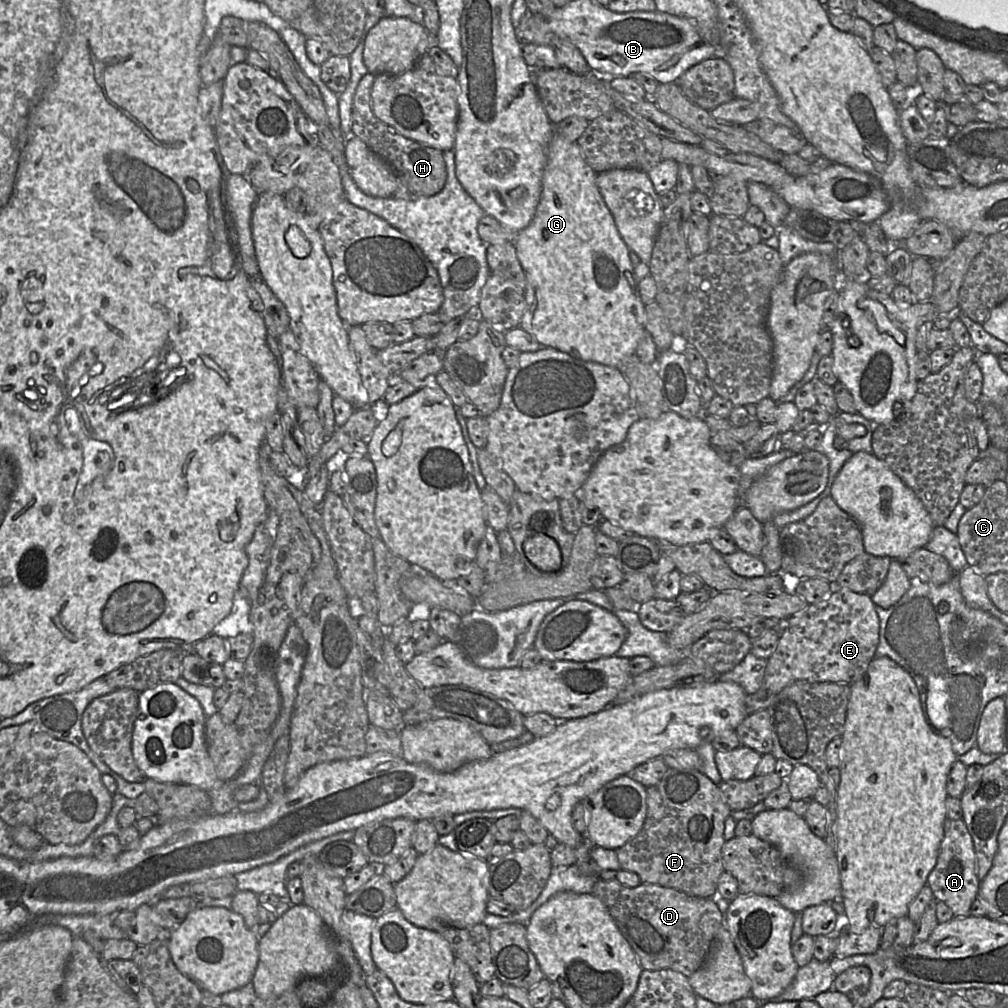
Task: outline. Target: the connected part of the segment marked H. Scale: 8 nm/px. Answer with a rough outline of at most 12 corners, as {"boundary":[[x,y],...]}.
{"boundary":[[375,74],[356,87],[351,135],[393,169],[392,197],[439,193],[443,152],[400,135],[371,109]]}

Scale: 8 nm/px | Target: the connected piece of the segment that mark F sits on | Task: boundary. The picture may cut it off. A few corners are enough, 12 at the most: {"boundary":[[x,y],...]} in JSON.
{"boundary":[[670,768],[615,849],[642,883],[715,898],[732,813],[718,785]]}

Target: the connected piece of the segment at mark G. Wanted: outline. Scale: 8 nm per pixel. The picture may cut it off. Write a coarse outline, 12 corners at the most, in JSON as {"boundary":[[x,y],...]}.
{"boundary":[[555,133],[519,327],[619,367],[645,305],[577,142]]}

